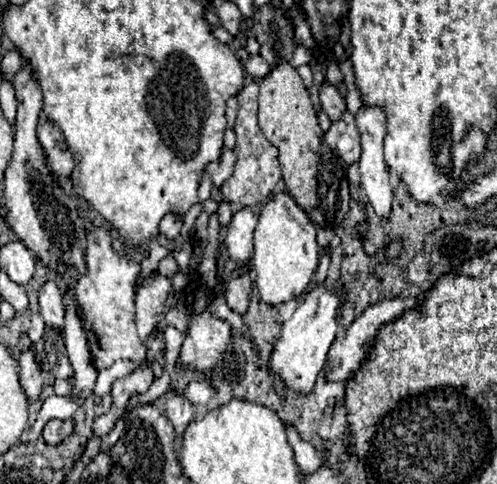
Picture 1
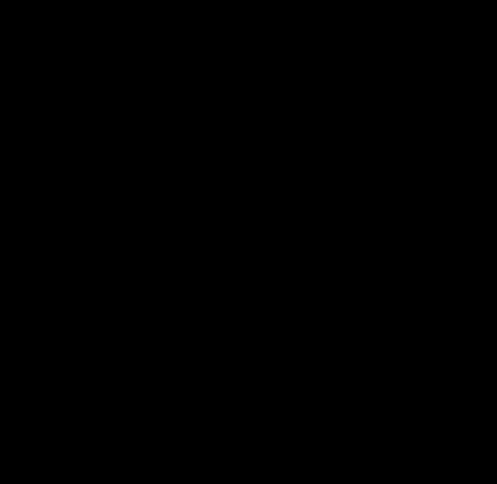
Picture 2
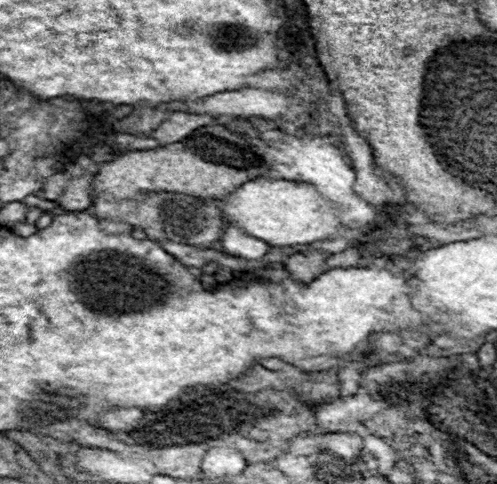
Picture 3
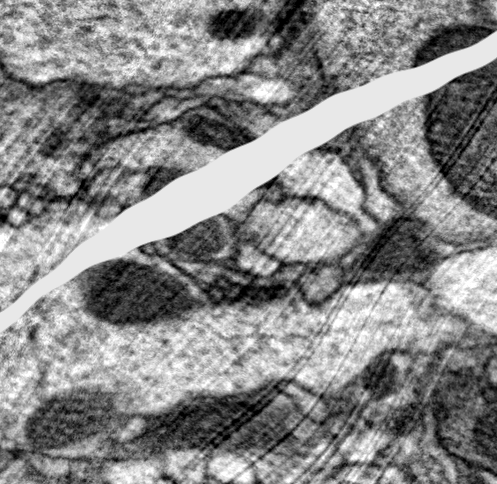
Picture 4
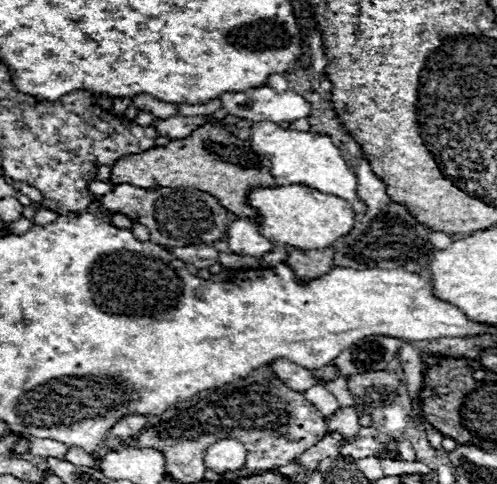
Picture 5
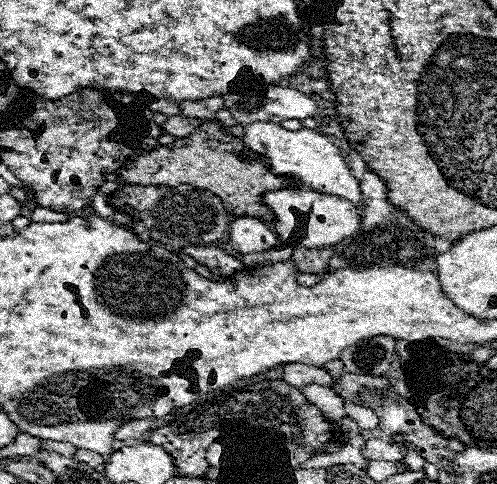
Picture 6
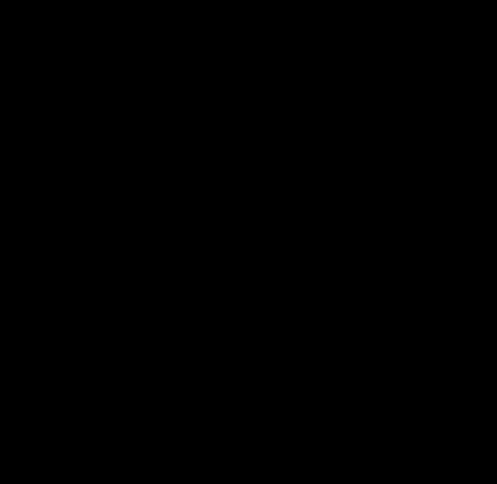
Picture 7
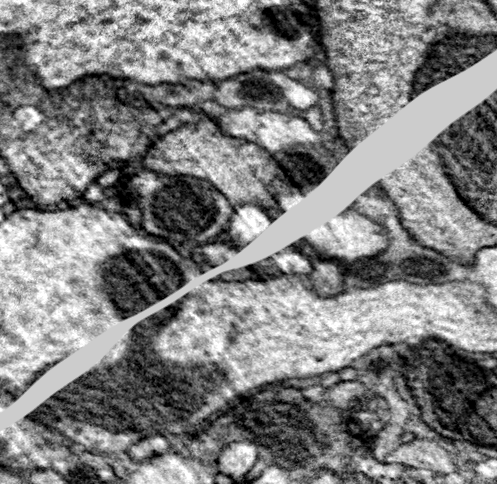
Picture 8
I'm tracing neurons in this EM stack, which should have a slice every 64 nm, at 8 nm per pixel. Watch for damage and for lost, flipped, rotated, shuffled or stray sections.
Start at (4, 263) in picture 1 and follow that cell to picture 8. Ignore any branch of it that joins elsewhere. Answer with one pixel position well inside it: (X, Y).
(237, 460)

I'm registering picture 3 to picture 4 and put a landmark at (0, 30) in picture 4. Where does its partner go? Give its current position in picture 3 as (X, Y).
(8, 43)

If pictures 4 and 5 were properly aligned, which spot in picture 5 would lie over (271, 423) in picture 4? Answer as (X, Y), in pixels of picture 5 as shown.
(258, 401)

